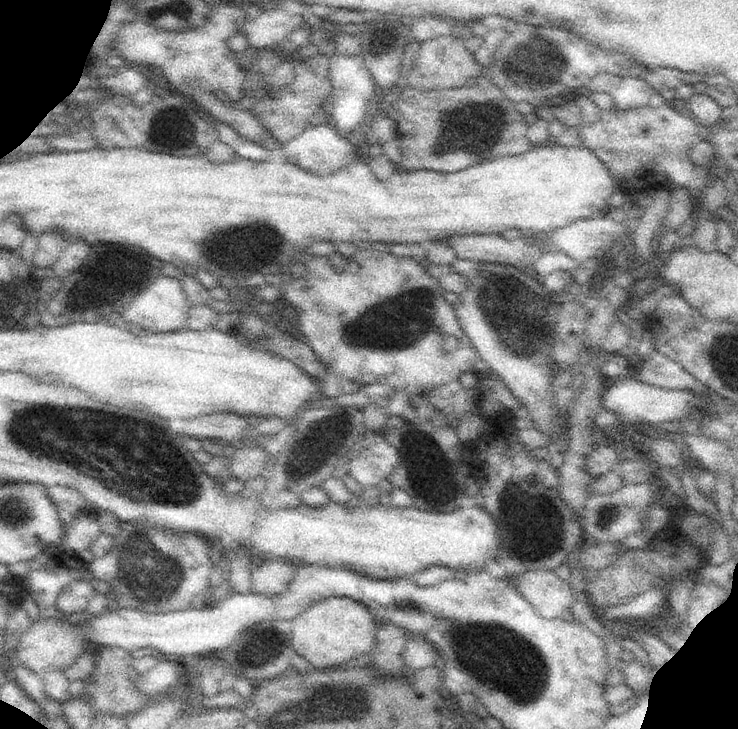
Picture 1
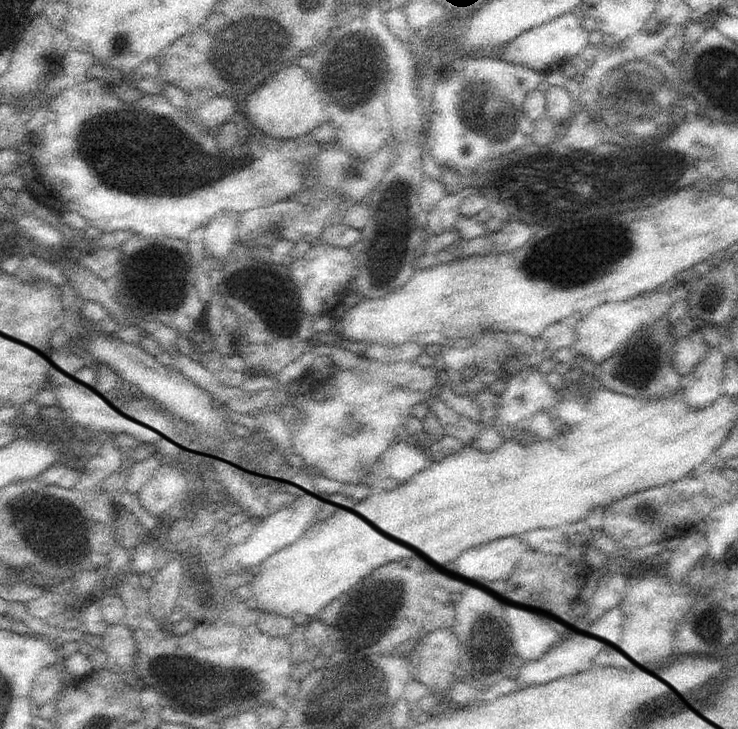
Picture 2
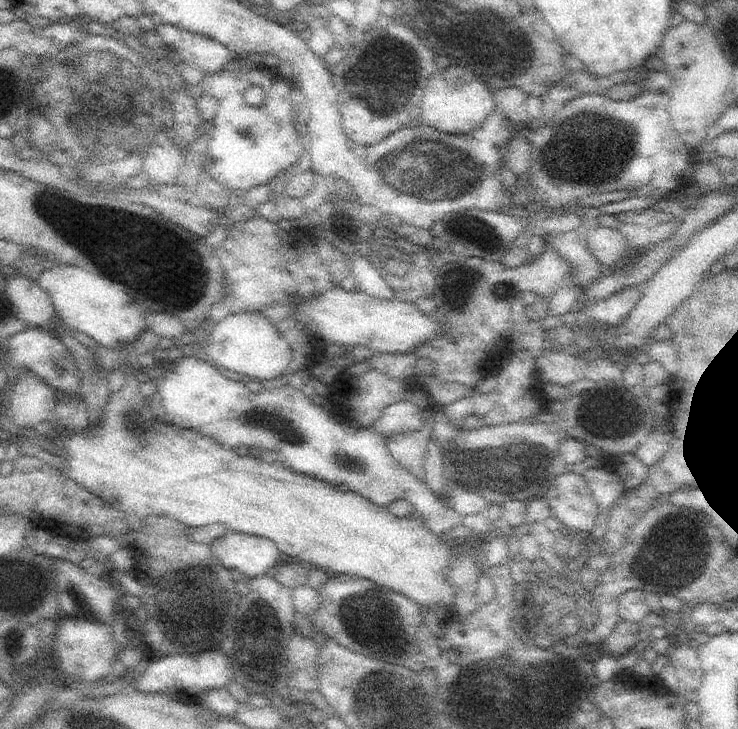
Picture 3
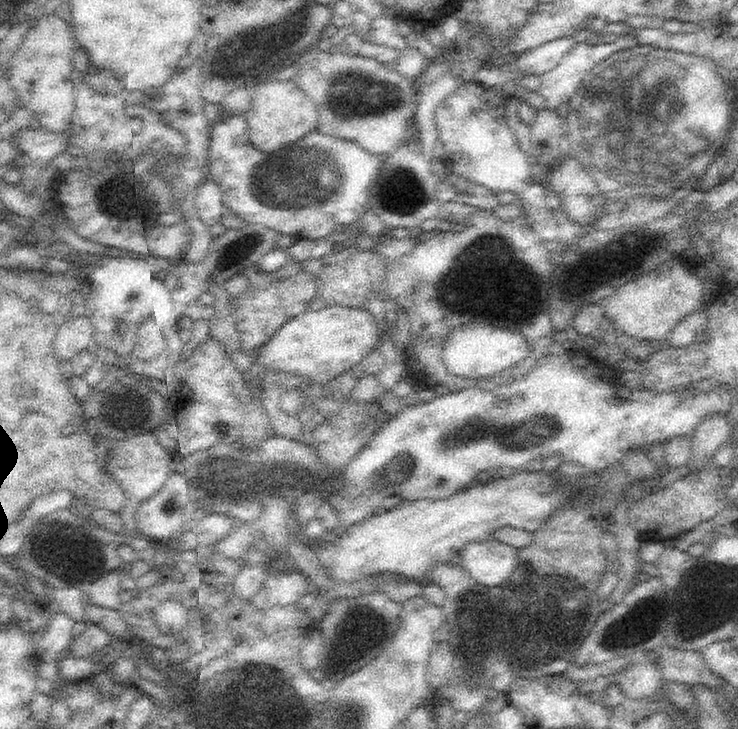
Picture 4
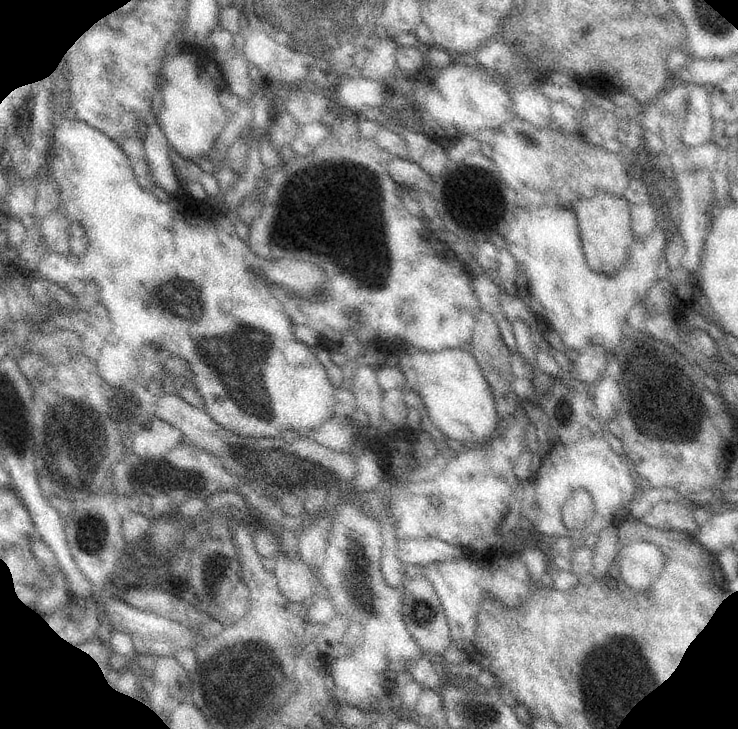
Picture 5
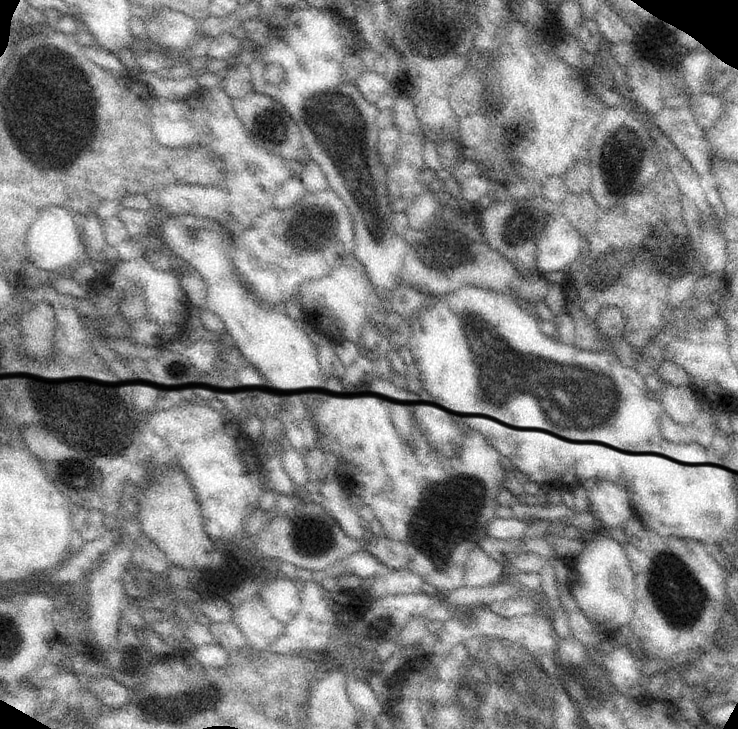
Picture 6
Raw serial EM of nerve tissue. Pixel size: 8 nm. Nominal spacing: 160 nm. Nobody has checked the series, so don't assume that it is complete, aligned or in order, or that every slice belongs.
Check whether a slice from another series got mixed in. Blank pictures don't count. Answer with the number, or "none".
none

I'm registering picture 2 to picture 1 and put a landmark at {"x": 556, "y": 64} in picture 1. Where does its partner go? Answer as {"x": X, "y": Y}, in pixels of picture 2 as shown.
{"x": 320, "y": 708}

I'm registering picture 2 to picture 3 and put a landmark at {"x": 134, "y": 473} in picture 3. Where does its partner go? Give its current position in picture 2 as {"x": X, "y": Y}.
{"x": 599, "y": 479}

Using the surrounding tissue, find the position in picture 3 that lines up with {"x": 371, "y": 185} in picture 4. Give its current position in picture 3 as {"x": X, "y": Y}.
{"x": 366, "y": 177}

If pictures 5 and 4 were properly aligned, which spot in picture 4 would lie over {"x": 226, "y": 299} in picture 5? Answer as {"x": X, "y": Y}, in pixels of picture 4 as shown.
{"x": 524, "y": 407}

